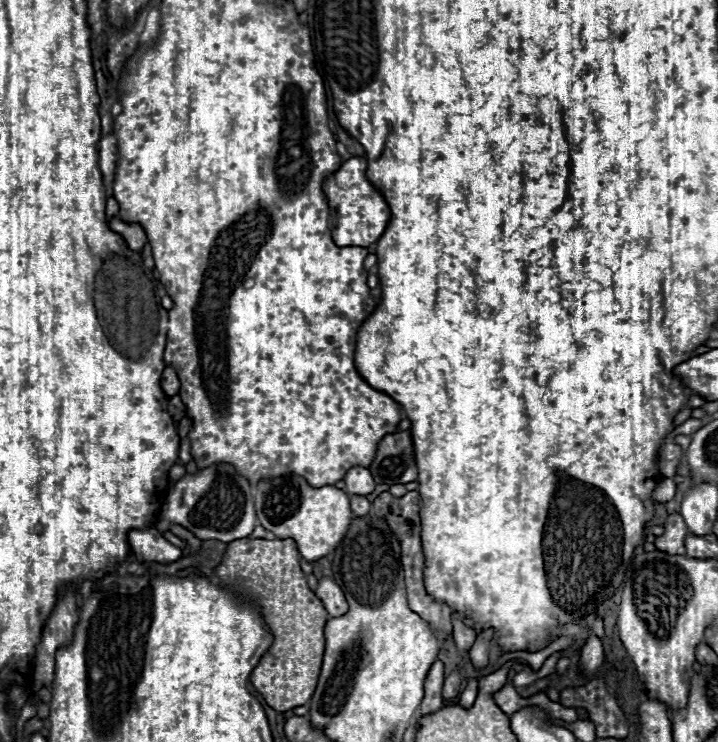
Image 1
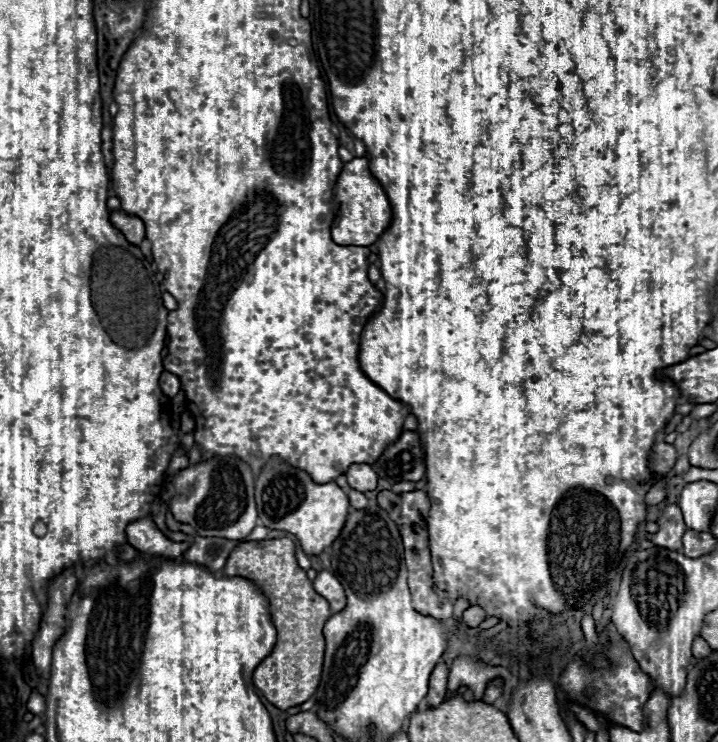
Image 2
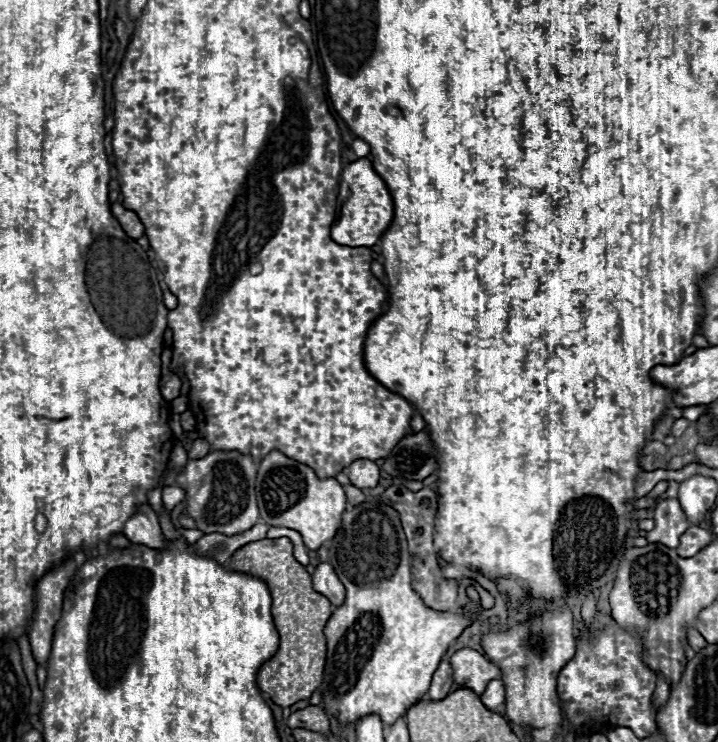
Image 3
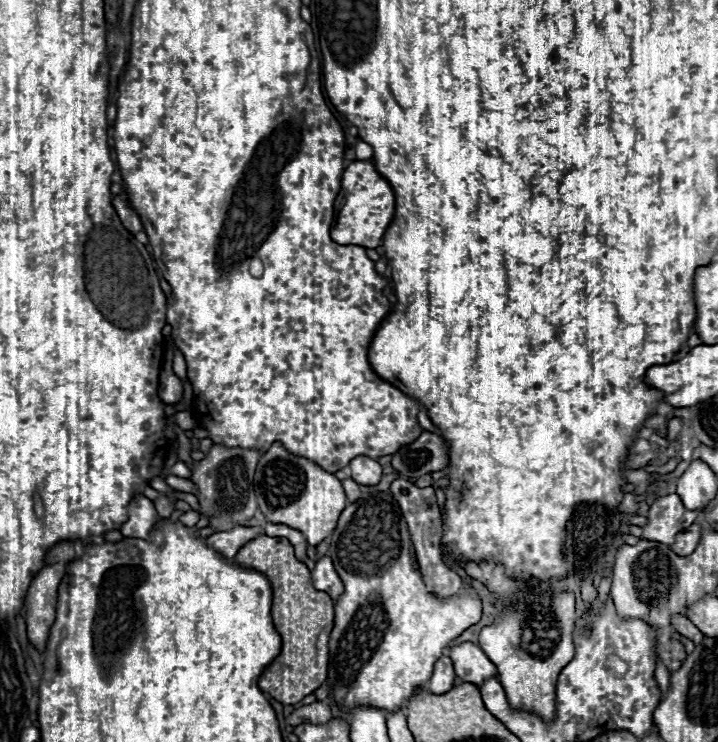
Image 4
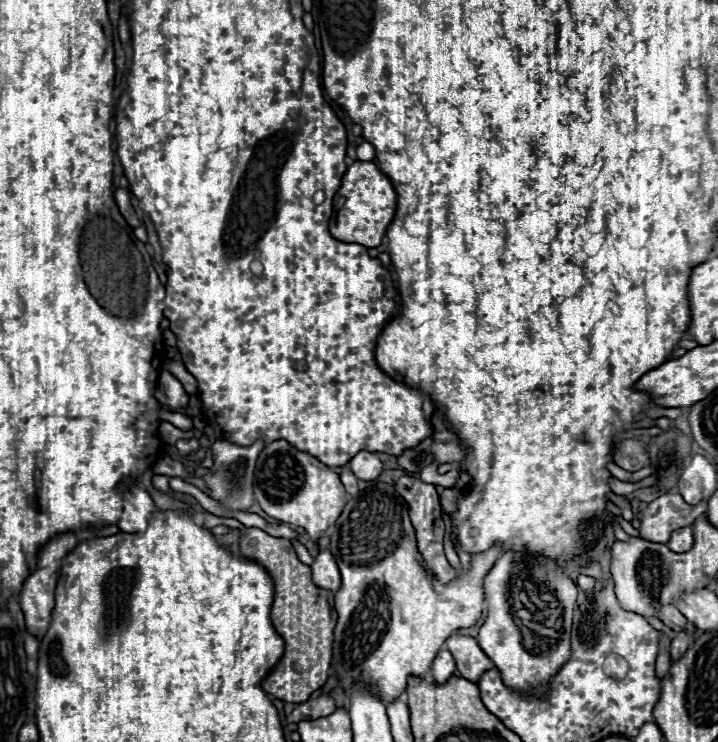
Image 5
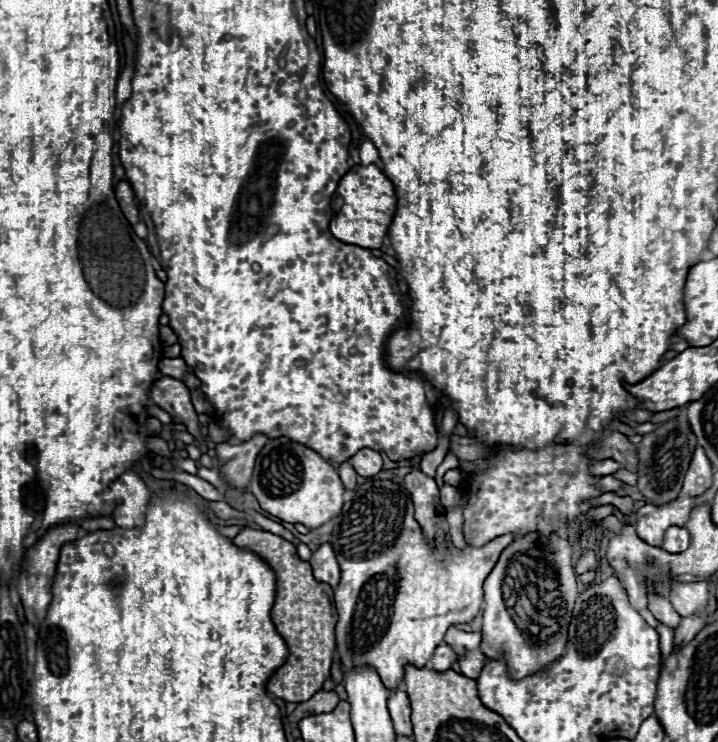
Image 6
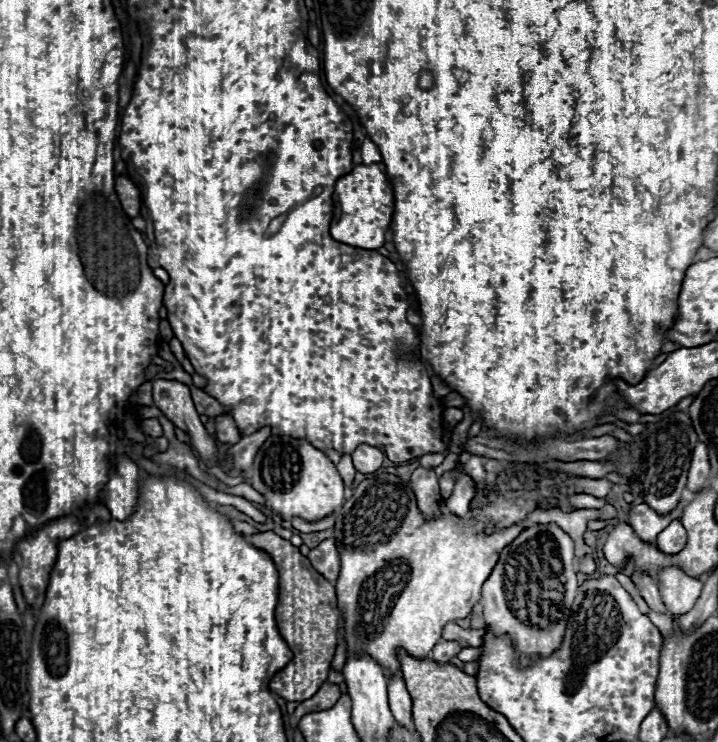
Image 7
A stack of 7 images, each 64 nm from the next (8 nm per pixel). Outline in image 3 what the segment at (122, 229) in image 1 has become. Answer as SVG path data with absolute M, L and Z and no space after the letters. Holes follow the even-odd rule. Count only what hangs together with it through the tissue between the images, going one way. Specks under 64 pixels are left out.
M122 202L112 204L112 214L118 218L118 222L126 230L126 234L130 234L130 238L140 238L144 234L144 226L142 226L140 218L132 210L126 210L122 206Z

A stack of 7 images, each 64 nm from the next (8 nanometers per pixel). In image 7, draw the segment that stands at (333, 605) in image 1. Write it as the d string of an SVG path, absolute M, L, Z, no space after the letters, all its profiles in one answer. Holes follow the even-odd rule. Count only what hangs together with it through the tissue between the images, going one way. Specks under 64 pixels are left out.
M328 538L324 540L320 546L312 548L308 552L308 560L312 562L312 566L330 582L336 582L338 574L340 574L340 556L338 556L338 548L336 548L336 540Z

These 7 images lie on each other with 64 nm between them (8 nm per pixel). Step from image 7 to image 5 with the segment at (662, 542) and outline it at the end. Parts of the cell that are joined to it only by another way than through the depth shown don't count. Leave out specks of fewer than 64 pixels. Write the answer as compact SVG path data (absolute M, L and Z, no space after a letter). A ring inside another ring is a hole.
M686 526L686 528L674 530L674 532L670 534L668 548L670 548L672 552L686 552L686 550L692 548L692 542L694 542L694 538L692 538L692 528Z

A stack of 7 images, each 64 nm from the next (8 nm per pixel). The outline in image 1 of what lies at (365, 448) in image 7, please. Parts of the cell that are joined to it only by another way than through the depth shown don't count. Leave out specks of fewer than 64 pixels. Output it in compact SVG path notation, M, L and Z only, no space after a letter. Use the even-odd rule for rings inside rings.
M364 466L350 468L346 472L346 476L344 476L344 482L346 482L348 494L370 494L374 490L374 486L376 486L370 470L364 468Z

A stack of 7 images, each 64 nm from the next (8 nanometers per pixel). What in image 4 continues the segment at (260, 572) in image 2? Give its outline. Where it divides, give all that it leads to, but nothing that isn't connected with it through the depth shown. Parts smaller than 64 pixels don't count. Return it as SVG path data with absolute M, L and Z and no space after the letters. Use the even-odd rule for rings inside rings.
M260 534L260 536L252 538L250 542L246 542L240 548L234 562L240 564L240 566L246 566L246 568L260 570L262 574L266 574L270 584L272 584L272 590L274 590L274 624L276 624L276 630L282 636L282 652L264 670L258 684L260 684L262 692L268 692L278 702L296 704L296 702L304 700L308 694L312 694L314 690L318 690L320 684L326 680L326 672L328 672L328 638L330 638L330 632L332 632L332 626L334 626L334 600L326 592L320 592L312 586L308 566L294 556L294 548L286 538L270 538L266 534Z

